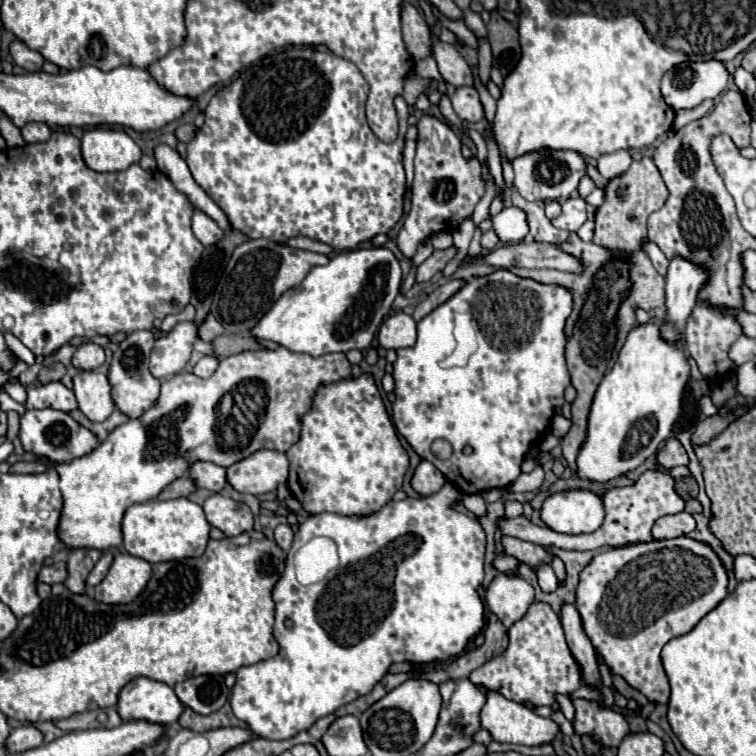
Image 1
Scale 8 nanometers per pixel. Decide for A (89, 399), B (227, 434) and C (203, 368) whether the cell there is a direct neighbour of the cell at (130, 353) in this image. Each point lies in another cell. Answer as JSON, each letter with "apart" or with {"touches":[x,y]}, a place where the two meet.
{"A":{"touches":[110,392]},"B":{"touches":[152,406]},"C":"apart"}

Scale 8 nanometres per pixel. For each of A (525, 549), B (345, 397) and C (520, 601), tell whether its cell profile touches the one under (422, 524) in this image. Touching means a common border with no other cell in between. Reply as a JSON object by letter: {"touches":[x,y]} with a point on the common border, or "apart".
{"A":"apart","B":{"touches":[355,514]},"C":{"touches":[483,601]}}

